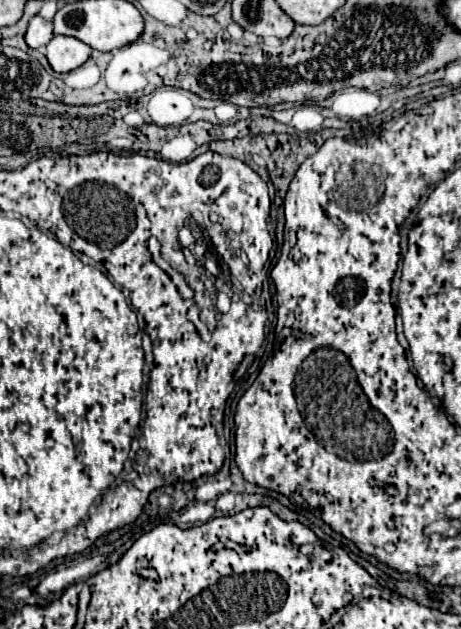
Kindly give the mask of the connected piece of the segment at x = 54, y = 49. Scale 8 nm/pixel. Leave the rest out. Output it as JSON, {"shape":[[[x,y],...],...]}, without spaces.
{"shape":[[[55,35],[47,43],[47,59],[53,71],[57,73],[69,73],[77,67],[81,67],[91,55],[91,47],[75,37]]]}

